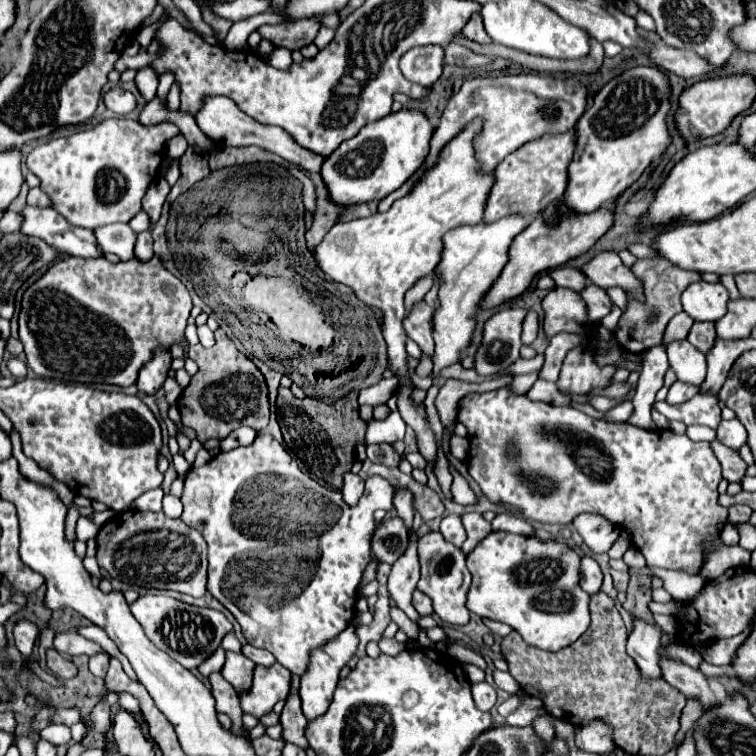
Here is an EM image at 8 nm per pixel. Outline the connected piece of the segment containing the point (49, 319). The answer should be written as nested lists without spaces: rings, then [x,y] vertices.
[[[158,255],[148,263],[130,259],[126,263],[110,263],[104,257],[58,259],[42,279],[30,285],[22,299],[20,311],[20,341],[24,343],[26,365],[46,379],[86,385],[118,385],[130,387],[138,379],[138,371],[148,363],[156,349],[170,349],[174,343],[188,347],[184,329],[192,309],[188,289],[180,279],[164,269]]]

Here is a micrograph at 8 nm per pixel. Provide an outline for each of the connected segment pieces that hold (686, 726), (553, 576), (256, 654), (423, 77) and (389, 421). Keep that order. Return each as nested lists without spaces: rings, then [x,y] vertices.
[[[688,699],[688,703],[686,703],[680,716],[680,729],[675,736],[676,745],[684,739],[686,732],[694,726],[698,717],[702,715],[702,707],[700,705],[702,703],[698,699]]]
[[[492,531],[468,555],[468,569],[472,573],[472,585],[470,585],[470,591],[468,591],[468,609],[472,613],[476,613],[478,617],[488,617],[488,619],[494,619],[494,621],[500,621],[500,623],[510,625],[514,631],[518,631],[522,635],[522,639],[526,643],[530,643],[530,645],[534,645],[538,649],[544,649],[544,651],[560,651],[560,649],[572,645],[588,629],[588,623],[590,623],[590,613],[588,613],[590,595],[586,591],[582,591],[580,589],[580,583],[578,583],[580,581],[580,557],[564,541],[542,541],[538,537],[526,537],[526,535],[514,535],[514,533],[504,533],[504,531]]]
[[[244,645],[242,647],[242,653],[248,657],[248,659],[252,659],[256,665],[264,665],[264,667],[268,667],[268,665],[274,665],[276,663],[276,659],[270,655],[270,651],[266,651],[266,649],[256,649],[256,647],[252,647],[252,645]]]
[[[438,45],[412,47],[400,57],[402,75],[422,87],[432,87],[442,75],[442,57],[444,51]]]
[[[392,411],[382,421],[370,421],[366,443],[392,443],[404,439],[406,423],[398,411]]]

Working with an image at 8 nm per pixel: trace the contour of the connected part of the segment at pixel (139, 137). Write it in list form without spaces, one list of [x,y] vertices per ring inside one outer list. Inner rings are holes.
[[[112,117],[98,127],[52,139],[26,157],[26,167],[42,181],[54,209],[72,225],[96,229],[108,223],[128,223],[142,207],[140,201],[152,179],[158,177],[164,147],[180,129],[172,123],[142,127],[138,121]]]

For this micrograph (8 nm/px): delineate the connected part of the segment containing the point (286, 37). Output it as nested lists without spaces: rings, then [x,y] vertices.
[[[310,17],[310,19],[298,19],[298,21],[290,21],[282,25],[262,25],[258,31],[276,49],[284,47],[284,49],[296,51],[296,49],[310,45],[318,29],[320,29],[318,17]]]

